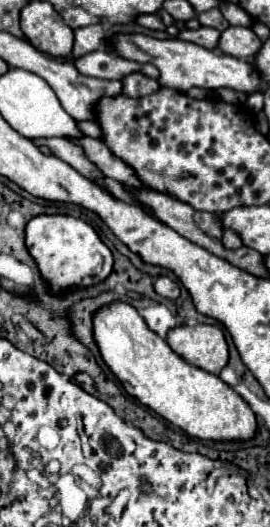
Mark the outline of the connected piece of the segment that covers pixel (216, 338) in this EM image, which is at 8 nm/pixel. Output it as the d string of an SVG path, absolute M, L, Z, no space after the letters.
M179 325L167 333L169 347L187 363L207 371L219 373L229 359L225 335L217 325Z

